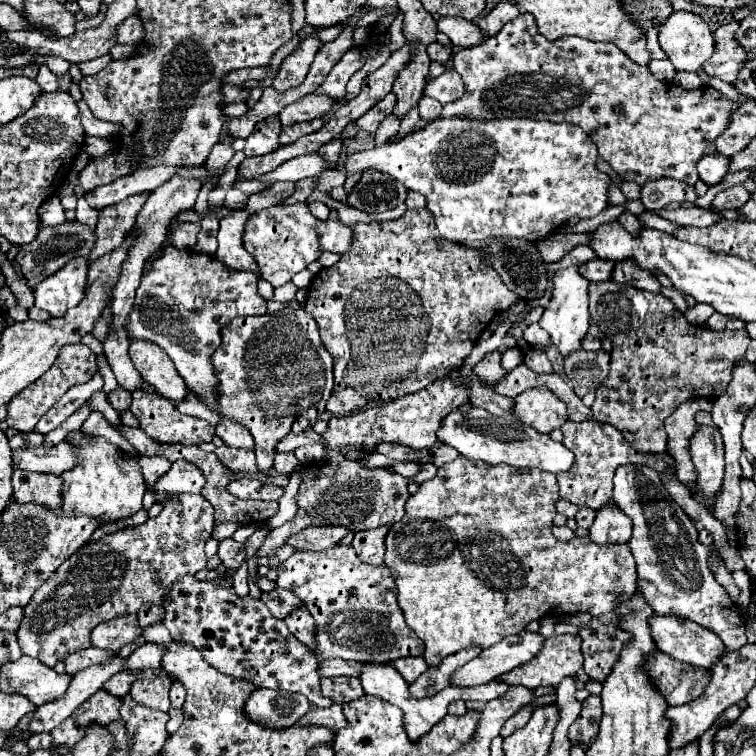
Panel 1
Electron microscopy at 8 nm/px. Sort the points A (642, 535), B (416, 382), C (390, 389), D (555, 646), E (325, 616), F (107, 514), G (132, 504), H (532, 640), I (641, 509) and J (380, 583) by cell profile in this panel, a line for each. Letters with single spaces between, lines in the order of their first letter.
A I
B C
D
E J
F G
H

